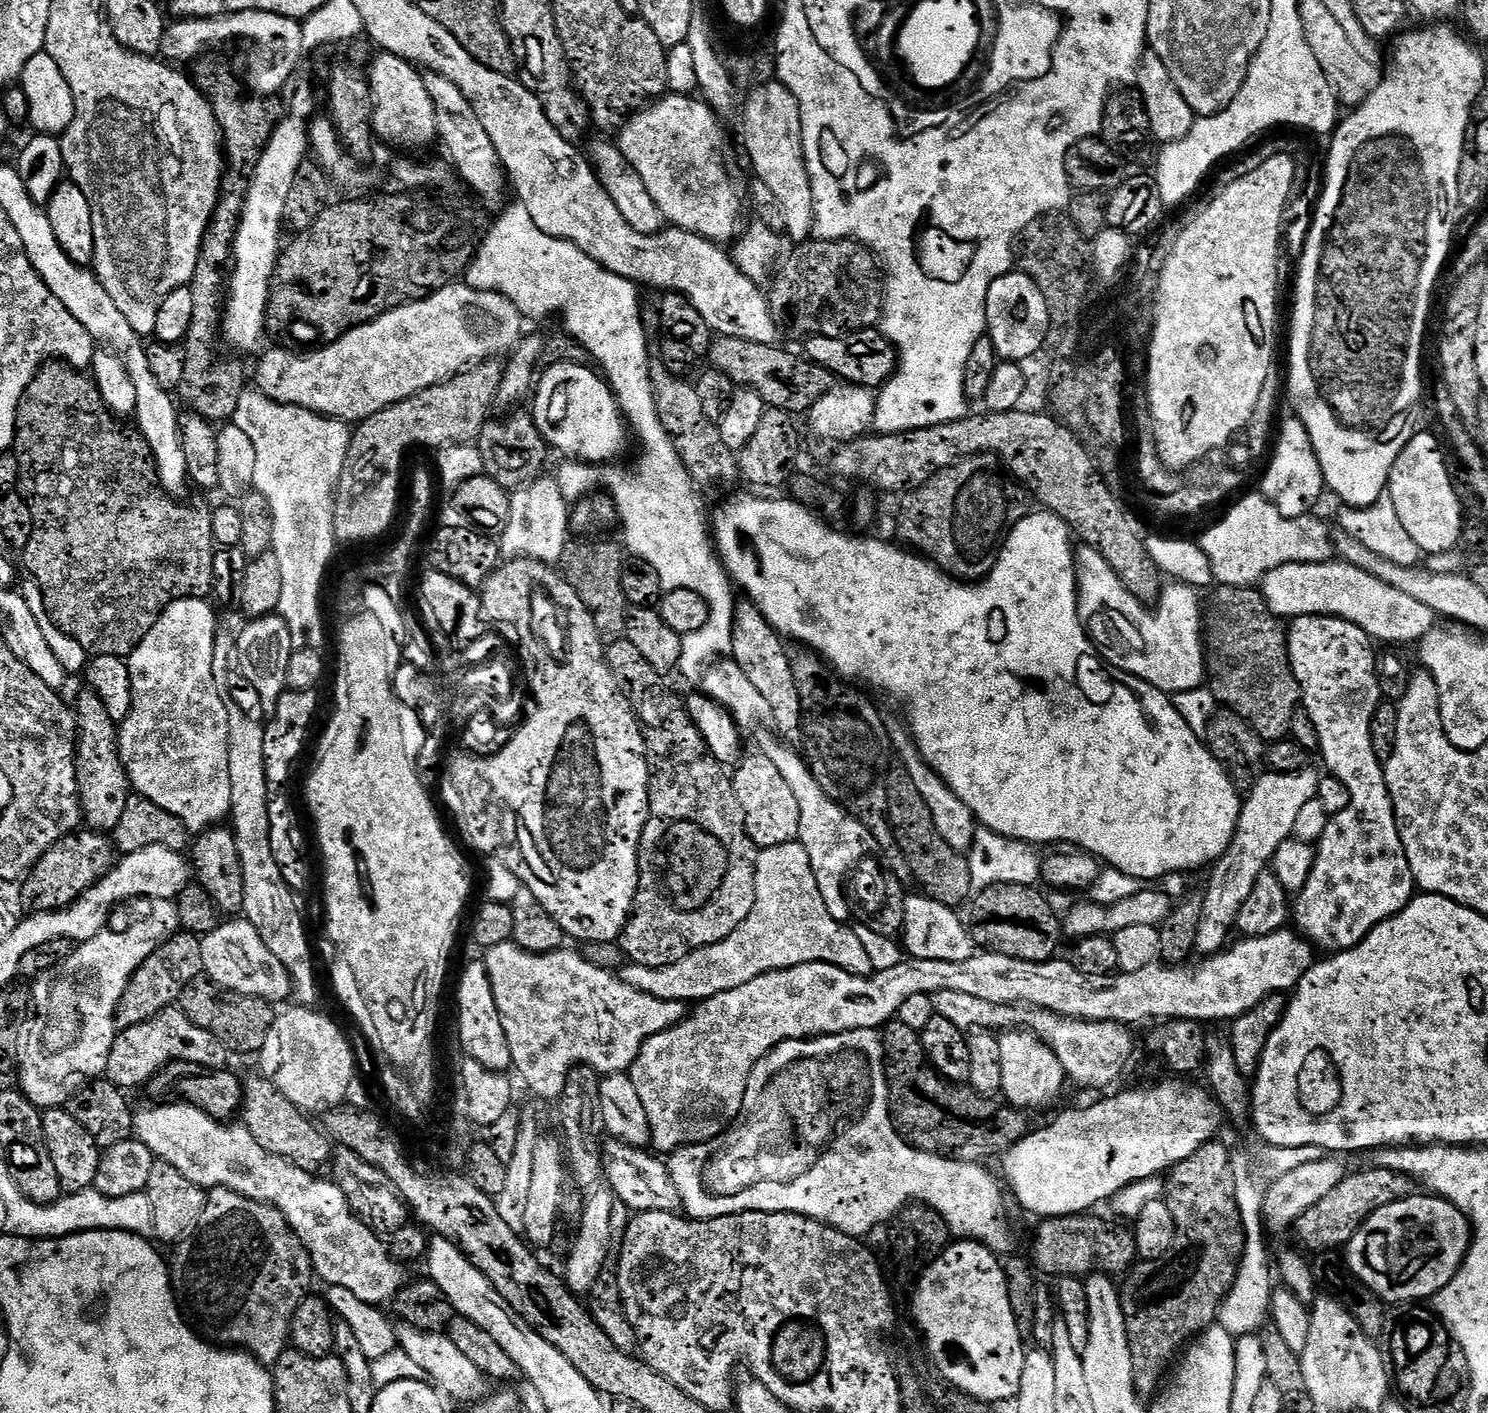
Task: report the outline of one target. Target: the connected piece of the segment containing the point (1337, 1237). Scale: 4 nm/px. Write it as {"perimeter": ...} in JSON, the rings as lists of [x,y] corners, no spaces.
{"perimeter":[[[1379,1166],[1368,1168],[1365,1172],[1356,1172],[1353,1176],[1352,1173],[1345,1175],[1344,1180],[1338,1182],[1338,1186],[1334,1186],[1334,1190],[1330,1190],[1330,1194],[1326,1194],[1326,1198],[1322,1198],[1322,1202],[1310,1206],[1310,1210],[1306,1210],[1306,1214],[1302,1214],[1302,1218],[1296,1220],[1294,1232],[1300,1235],[1300,1240],[1306,1247],[1313,1248],[1317,1254],[1323,1253],[1325,1250],[1343,1249],[1353,1234],[1382,1206],[1390,1206],[1394,1202],[1405,1200],[1406,1197],[1413,1195],[1414,1188],[1412,1187],[1414,1187],[1414,1181],[1405,1172],[1395,1172]]]}

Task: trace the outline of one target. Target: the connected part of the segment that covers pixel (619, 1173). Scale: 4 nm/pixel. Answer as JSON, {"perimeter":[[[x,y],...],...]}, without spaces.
{"perimeter":[[[607,1139],[607,1143],[602,1146],[603,1151],[603,1175],[607,1185],[613,1192],[615,1199],[623,1203],[631,1211],[637,1212],[662,1212],[678,1214],[683,1211],[684,1202],[682,1195],[675,1184],[673,1171],[667,1167],[657,1155],[648,1154],[648,1150],[643,1147],[631,1146],[621,1140]]]}

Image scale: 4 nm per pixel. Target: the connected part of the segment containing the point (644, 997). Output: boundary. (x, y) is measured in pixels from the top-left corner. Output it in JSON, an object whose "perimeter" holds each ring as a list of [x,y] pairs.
{"perimeter":[[[511,940],[490,948],[490,958],[486,960],[500,1021],[510,1046],[512,1068],[520,1071],[534,1095],[552,1102],[559,1101],[572,1068],[583,1065],[599,1074],[627,1073],[651,1036],[674,1027],[686,1015],[685,1001],[663,1000],[646,994],[621,980],[615,971],[607,972],[576,952],[564,951],[528,952]]]}

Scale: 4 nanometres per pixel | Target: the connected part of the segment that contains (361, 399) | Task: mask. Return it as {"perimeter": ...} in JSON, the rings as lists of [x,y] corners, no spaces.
{"perimeter":[[[463,282],[449,284],[448,287],[432,293],[424,300],[413,300],[410,304],[403,304],[400,308],[395,308],[393,312],[382,314],[378,319],[371,320],[369,324],[359,324],[357,328],[352,328],[345,336],[338,337],[332,343],[325,343],[323,346],[317,347],[317,352],[304,352],[299,356],[296,352],[287,352],[284,348],[272,348],[260,360],[260,365],[256,368],[256,380],[259,391],[263,392],[272,400],[276,400],[279,404],[294,404],[298,408],[309,408],[315,412],[317,416],[327,416],[333,420],[343,420],[345,422],[359,422],[370,418],[374,414],[378,414],[383,408],[389,408],[392,404],[402,402],[406,398],[410,398],[414,394],[418,394],[422,390],[426,390],[435,384],[442,384],[445,380],[449,380],[452,376],[458,376],[461,372],[471,369],[473,366],[483,364],[485,362],[495,361],[496,356],[501,358],[507,357],[512,349],[524,339],[526,335],[526,317],[520,308],[510,302],[510,298],[506,298],[497,292],[479,292],[468,287]]]}

